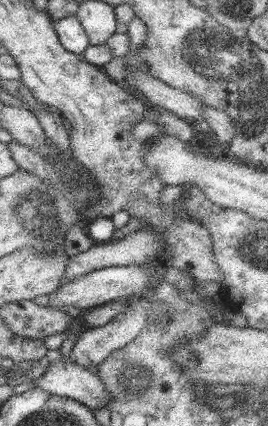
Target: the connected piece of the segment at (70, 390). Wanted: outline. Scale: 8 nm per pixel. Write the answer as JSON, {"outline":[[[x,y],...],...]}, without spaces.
{"outline":[[[67,361],[44,364],[45,373],[36,380],[30,380],[31,386],[39,387],[55,396],[69,397],[90,409],[105,407],[109,402],[105,385],[94,372]]]}

